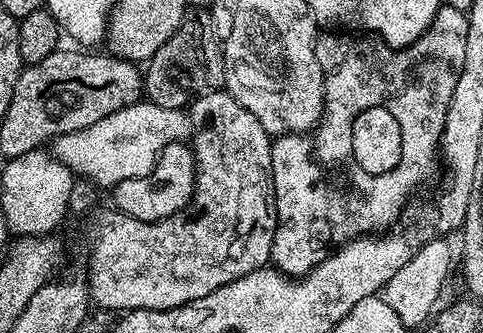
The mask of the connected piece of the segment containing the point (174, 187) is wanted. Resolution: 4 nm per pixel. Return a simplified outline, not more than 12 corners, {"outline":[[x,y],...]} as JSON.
{"outline":[[174,141],[147,177],[118,181],[114,208],[160,221],[195,194],[195,155]]}

